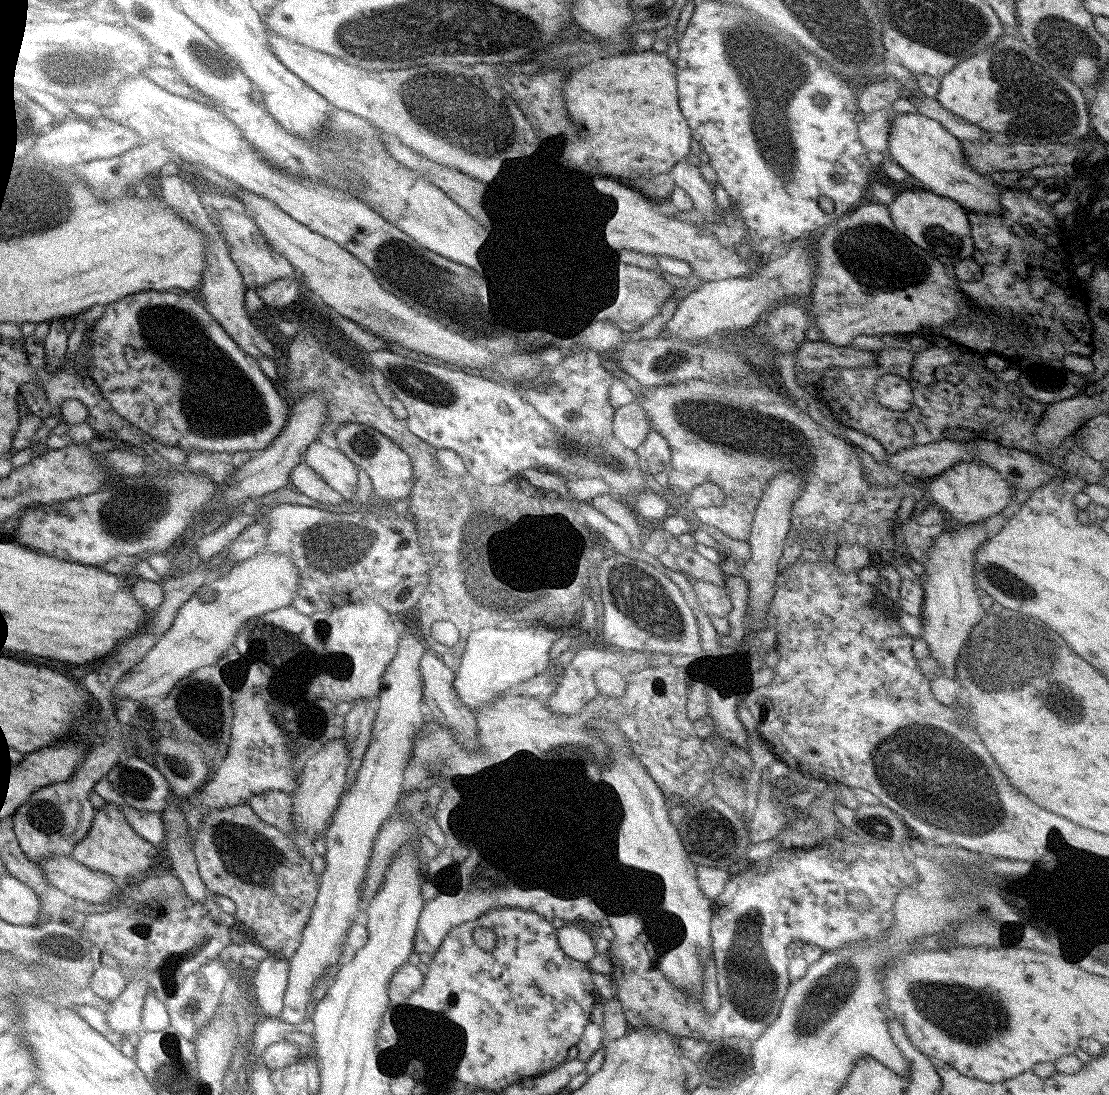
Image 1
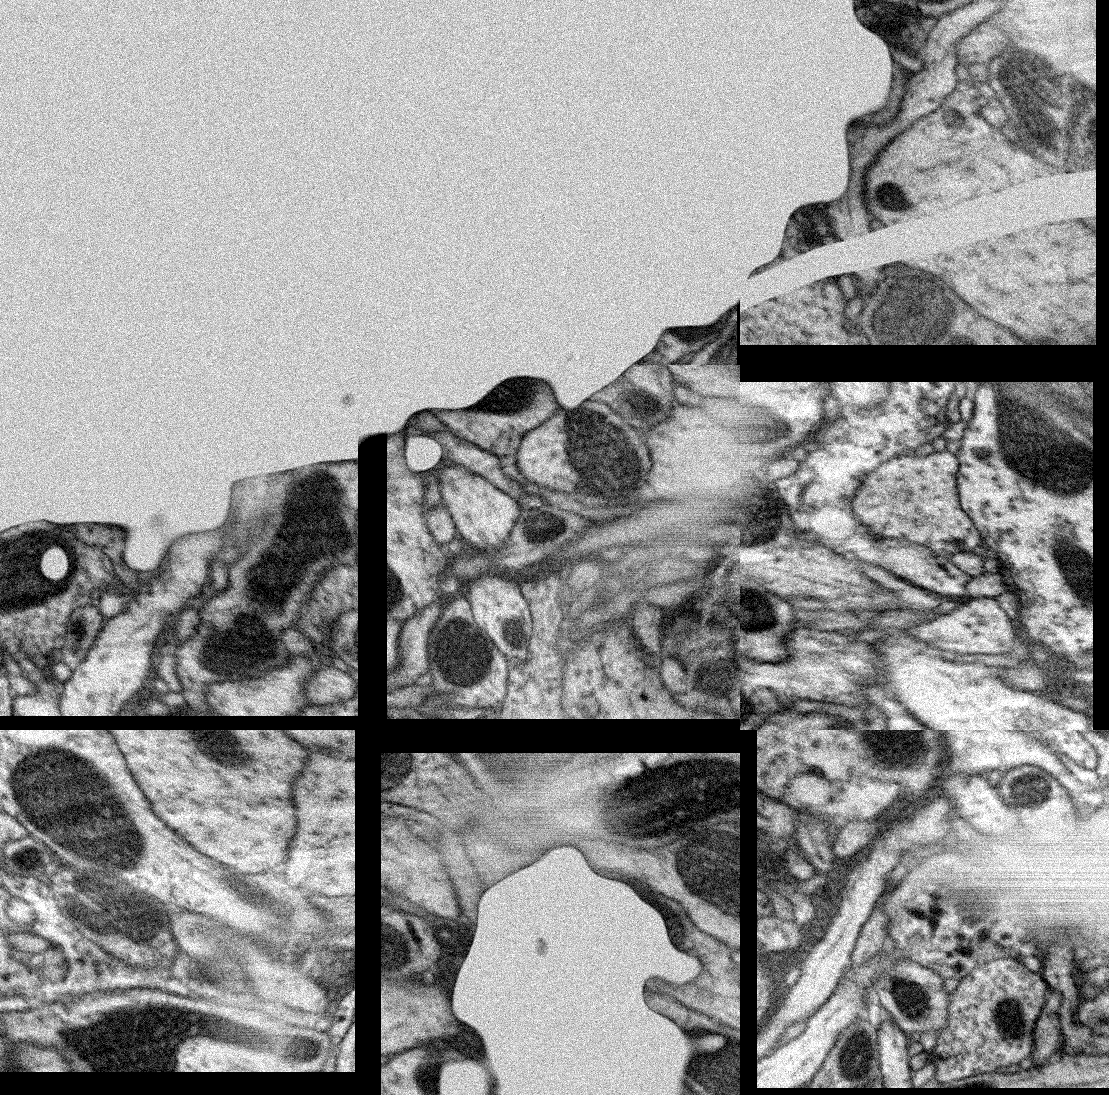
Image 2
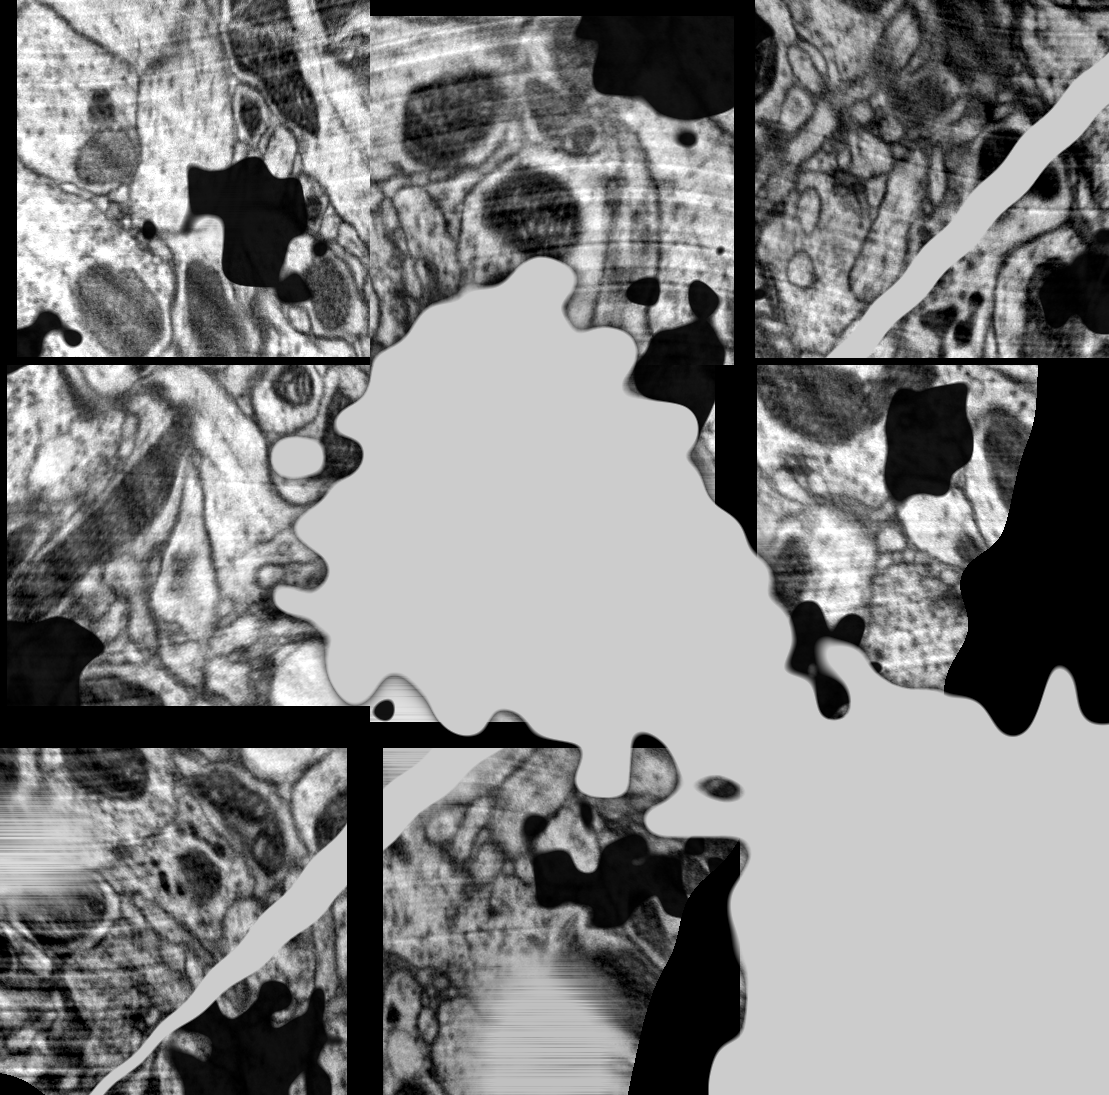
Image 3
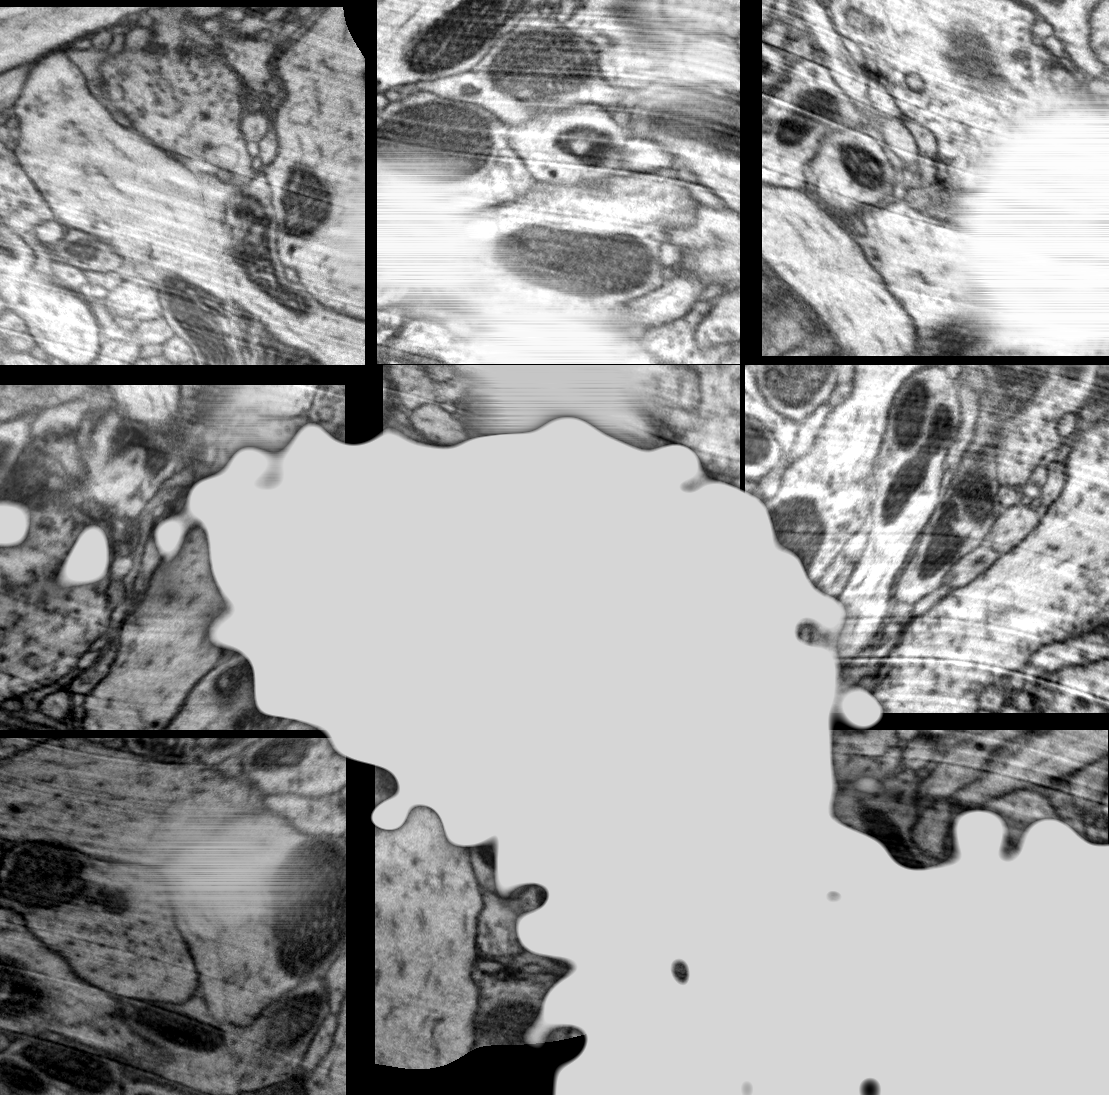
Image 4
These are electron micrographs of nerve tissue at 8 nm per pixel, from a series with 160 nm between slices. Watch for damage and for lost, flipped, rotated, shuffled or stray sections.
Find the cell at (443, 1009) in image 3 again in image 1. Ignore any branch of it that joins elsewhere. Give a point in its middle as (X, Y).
(624, 107)

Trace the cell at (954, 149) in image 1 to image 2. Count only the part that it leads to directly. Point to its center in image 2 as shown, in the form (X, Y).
(482, 516)

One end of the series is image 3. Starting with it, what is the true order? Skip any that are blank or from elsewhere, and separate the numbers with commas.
3, 4, 2, 1

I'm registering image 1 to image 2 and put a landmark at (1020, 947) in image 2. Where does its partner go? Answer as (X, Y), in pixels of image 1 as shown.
(375, 596)

